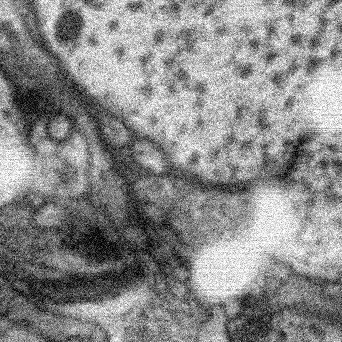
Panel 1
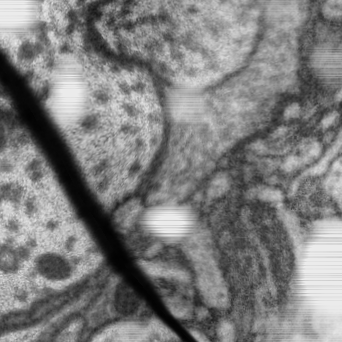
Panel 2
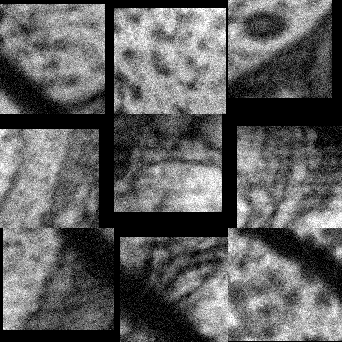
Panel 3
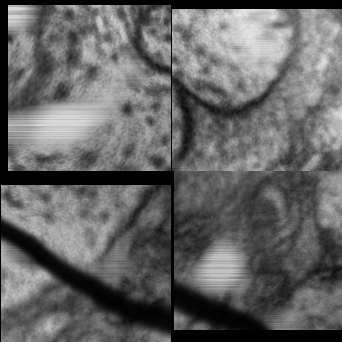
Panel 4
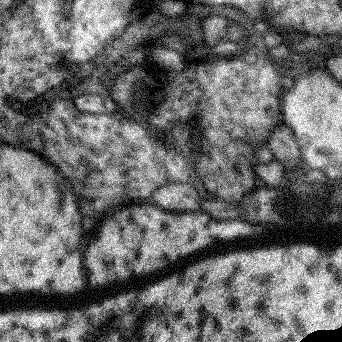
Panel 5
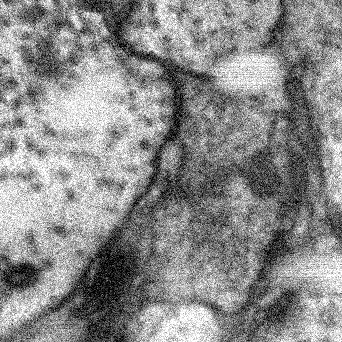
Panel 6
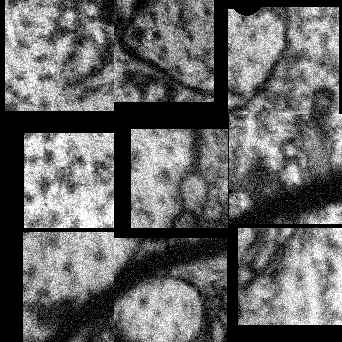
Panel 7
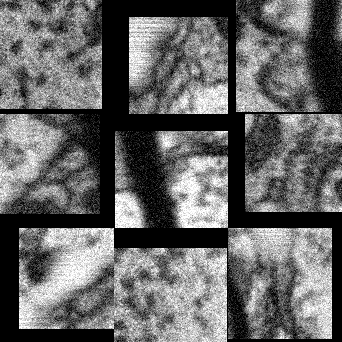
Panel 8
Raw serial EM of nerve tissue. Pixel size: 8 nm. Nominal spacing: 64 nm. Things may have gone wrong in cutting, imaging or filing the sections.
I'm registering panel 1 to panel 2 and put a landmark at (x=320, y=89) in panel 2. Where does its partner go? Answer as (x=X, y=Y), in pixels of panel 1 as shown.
(x=250, y=333)

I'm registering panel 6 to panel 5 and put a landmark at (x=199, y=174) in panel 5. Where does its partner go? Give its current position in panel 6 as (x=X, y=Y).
(x=180, y=201)

